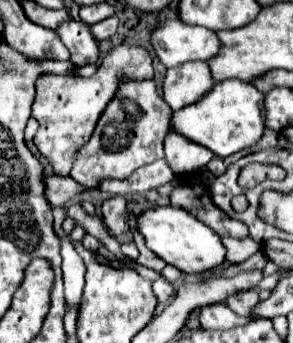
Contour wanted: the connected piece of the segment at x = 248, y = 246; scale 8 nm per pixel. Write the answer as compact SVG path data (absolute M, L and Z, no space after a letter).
M249 236L243 238L243 240L235 240L235 238L223 238L223 246L227 248L227 256L225 256L225 262L231 262L231 264L239 264L239 262L245 262L249 256L253 256L261 246L251 240Z

